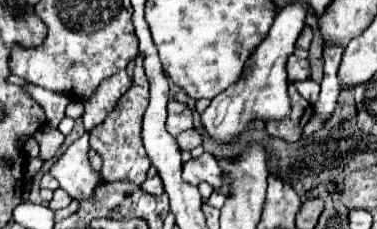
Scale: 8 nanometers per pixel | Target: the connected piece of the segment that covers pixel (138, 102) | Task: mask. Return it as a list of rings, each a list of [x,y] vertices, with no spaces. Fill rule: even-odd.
[[[141,56],[135,58],[135,74],[133,74],[133,84],[131,88],[121,96],[117,102],[115,110],[89,132],[89,144],[99,152],[103,158],[103,180],[113,182],[113,180],[125,180],[125,182],[135,182],[143,184],[147,178],[149,170],[149,156],[141,144],[141,120],[145,114],[145,108],[149,104],[149,82],[145,80],[143,72],[143,60]]]

